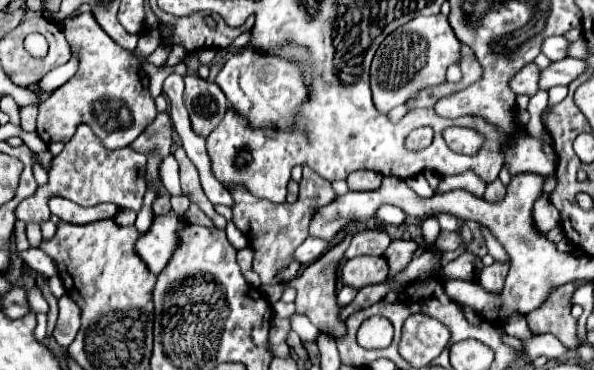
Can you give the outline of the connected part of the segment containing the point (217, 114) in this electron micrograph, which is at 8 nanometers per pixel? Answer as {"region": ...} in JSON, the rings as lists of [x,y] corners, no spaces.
{"region":[[[184,75],[184,83],[184,105],[188,107],[192,127],[198,135],[208,137],[222,121],[228,99],[216,83],[204,81],[198,75]]]}

